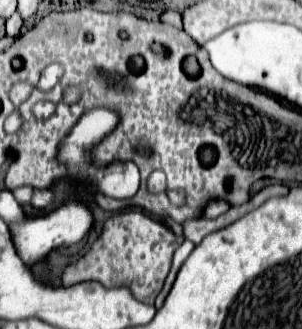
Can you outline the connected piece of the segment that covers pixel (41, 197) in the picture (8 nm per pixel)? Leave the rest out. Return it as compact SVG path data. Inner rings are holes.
M36 189L34 197L32 197L32 207L40 209L40 207L50 205L50 201L52 201L52 191L48 191L48 189Z

